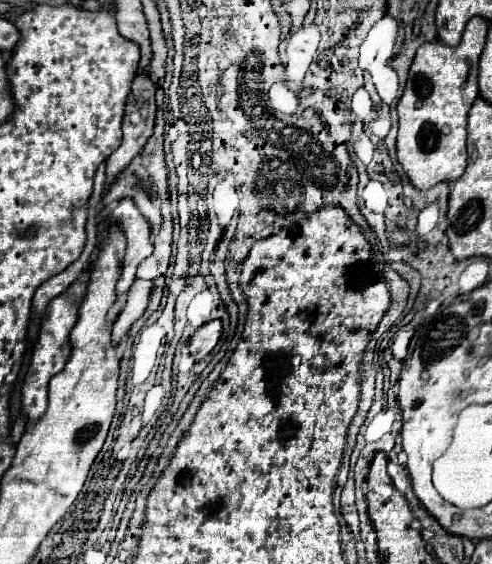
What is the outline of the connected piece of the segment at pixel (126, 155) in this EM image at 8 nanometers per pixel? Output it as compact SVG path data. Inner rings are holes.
M141 72L141 74L135 74L133 82L131 82L131 92L129 92L129 98L127 98L127 104L125 104L125 114L123 114L123 122L121 122L121 128L123 128L123 140L119 144L119 148L105 160L105 190L109 190L109 186L115 182L115 178L131 164L131 160L141 154L143 146L147 144L147 140L151 138L153 134L153 126L155 126L155 86L149 78L147 72Z

